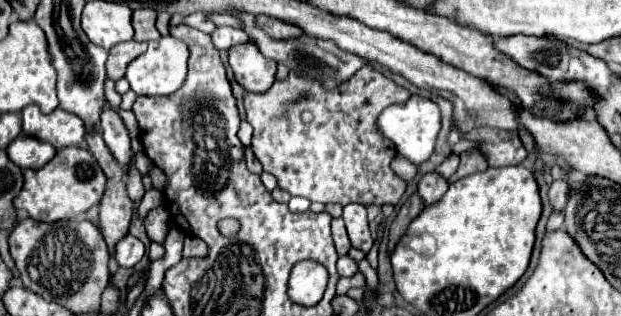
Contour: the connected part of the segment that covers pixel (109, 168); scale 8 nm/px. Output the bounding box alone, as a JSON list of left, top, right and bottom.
[88,133,134,267]

